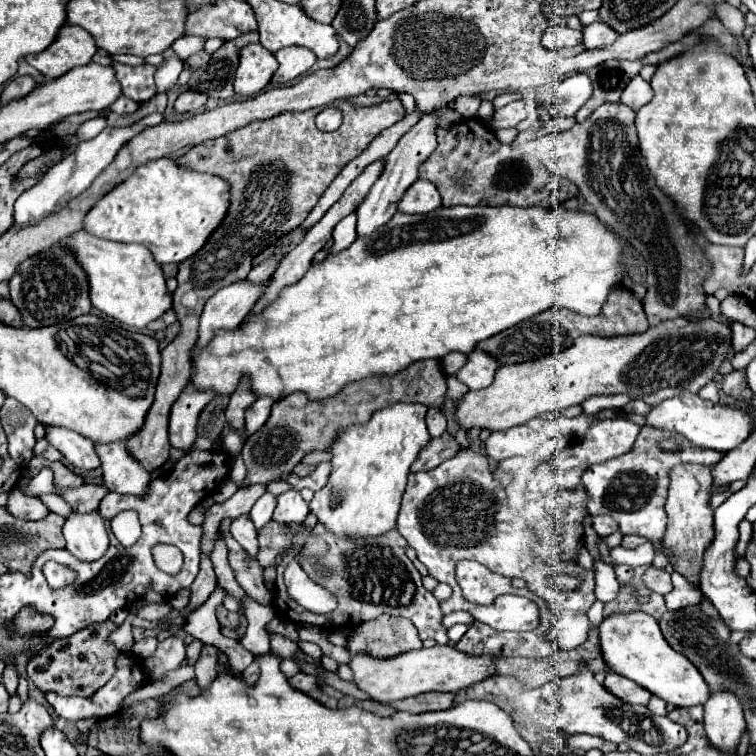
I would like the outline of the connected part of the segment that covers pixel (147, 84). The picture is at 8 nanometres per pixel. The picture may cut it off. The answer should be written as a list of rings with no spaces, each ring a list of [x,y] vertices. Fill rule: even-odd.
[[[112,61],[112,69],[116,71],[116,79],[122,85],[122,93],[136,103],[144,103],[146,99],[156,95],[156,83],[154,83],[154,65],[140,65],[140,67],[130,67]]]

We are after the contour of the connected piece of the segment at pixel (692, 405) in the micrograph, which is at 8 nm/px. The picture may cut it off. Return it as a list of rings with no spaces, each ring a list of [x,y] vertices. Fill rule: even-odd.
[[[680,393],[678,397],[660,401],[652,407],[650,413],[644,415],[644,425],[682,435],[696,447],[708,447],[722,453],[738,447],[752,433],[752,419],[746,411],[726,405],[712,405],[694,393]]]

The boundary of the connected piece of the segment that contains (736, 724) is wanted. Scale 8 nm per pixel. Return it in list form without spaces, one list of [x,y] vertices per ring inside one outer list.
[[[710,691],[710,697],[704,705],[704,729],[710,739],[710,743],[722,751],[736,751],[740,743],[740,735],[746,729],[744,713],[742,713],[742,703],[734,693],[714,693]]]

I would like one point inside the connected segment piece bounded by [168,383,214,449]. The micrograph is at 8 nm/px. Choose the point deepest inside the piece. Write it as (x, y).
(184, 414)

